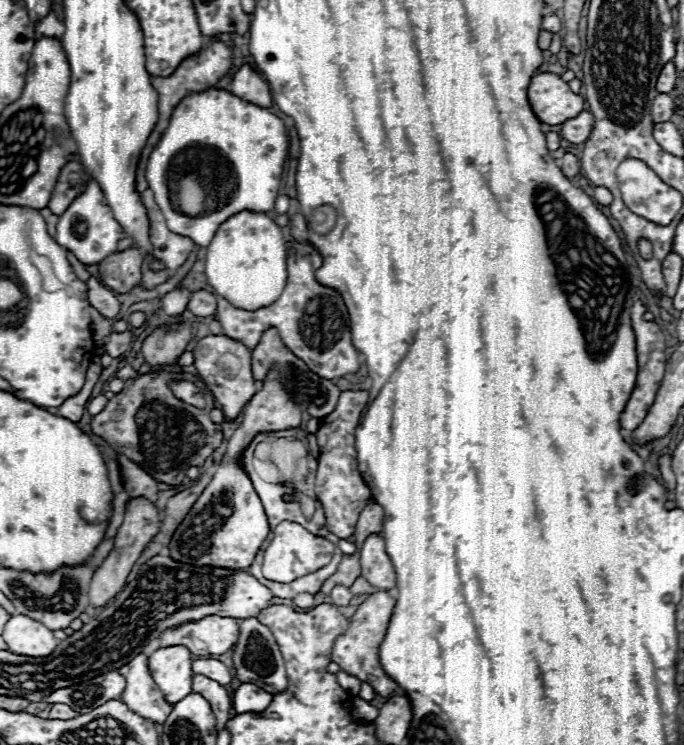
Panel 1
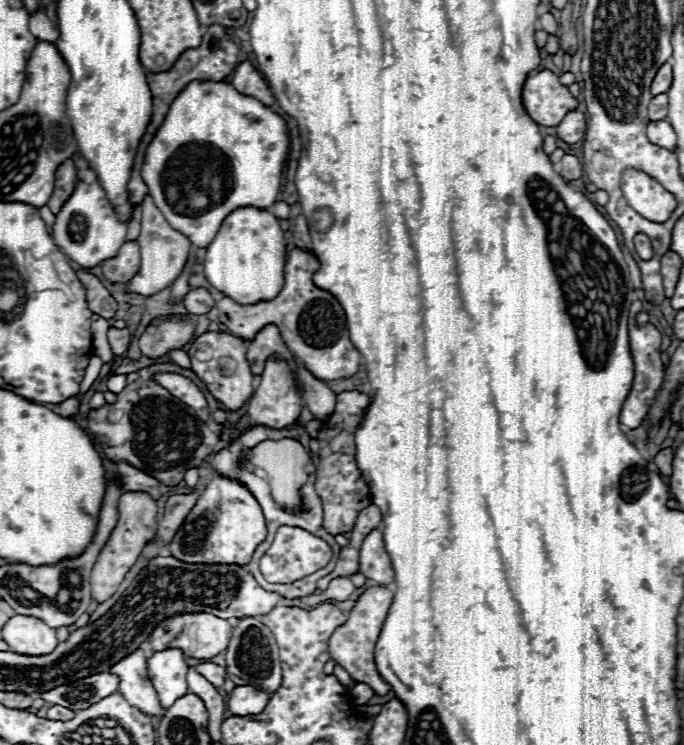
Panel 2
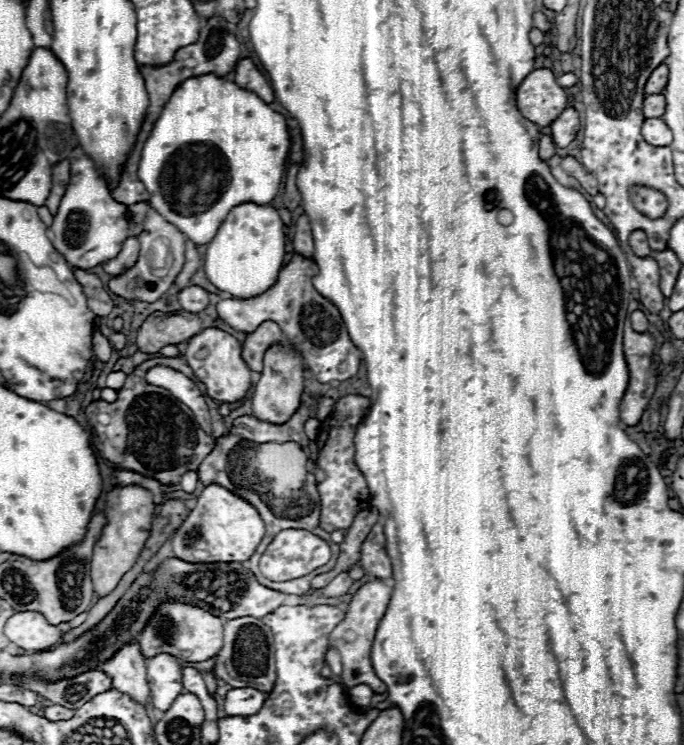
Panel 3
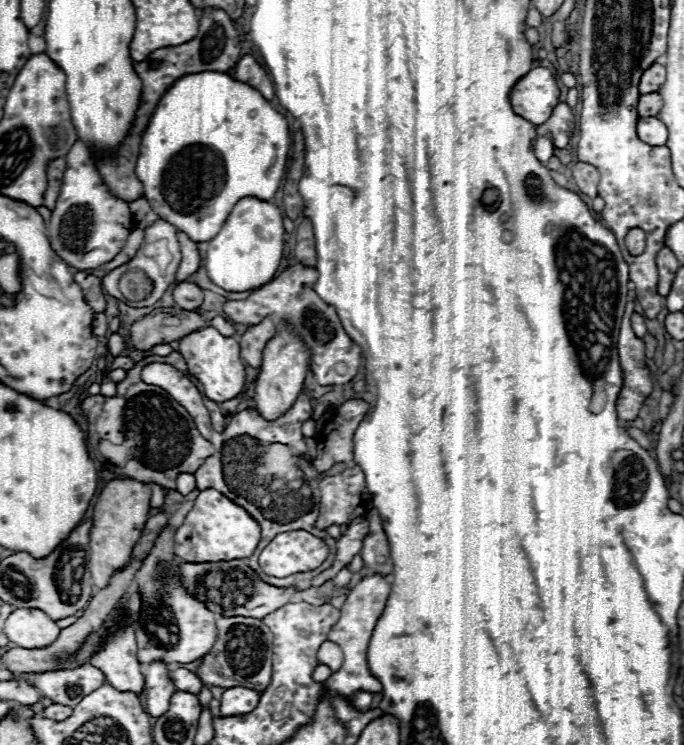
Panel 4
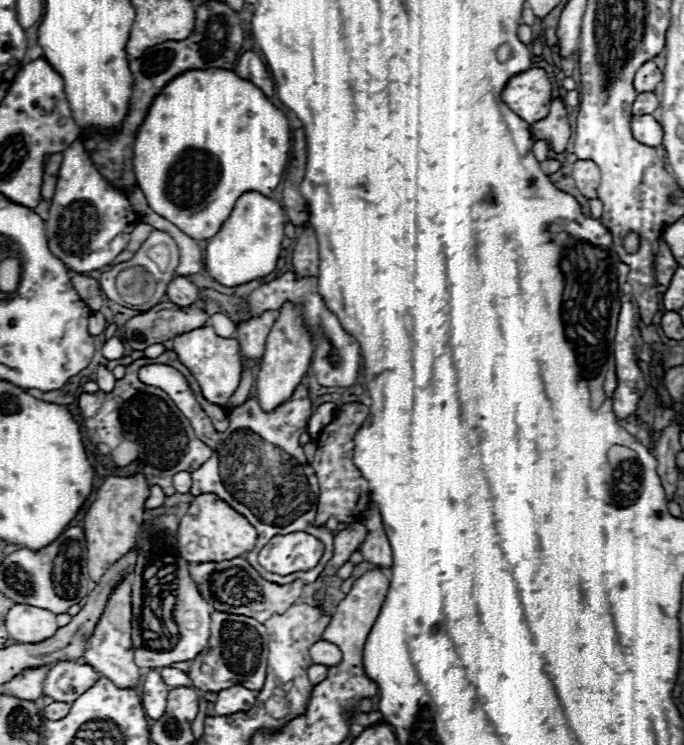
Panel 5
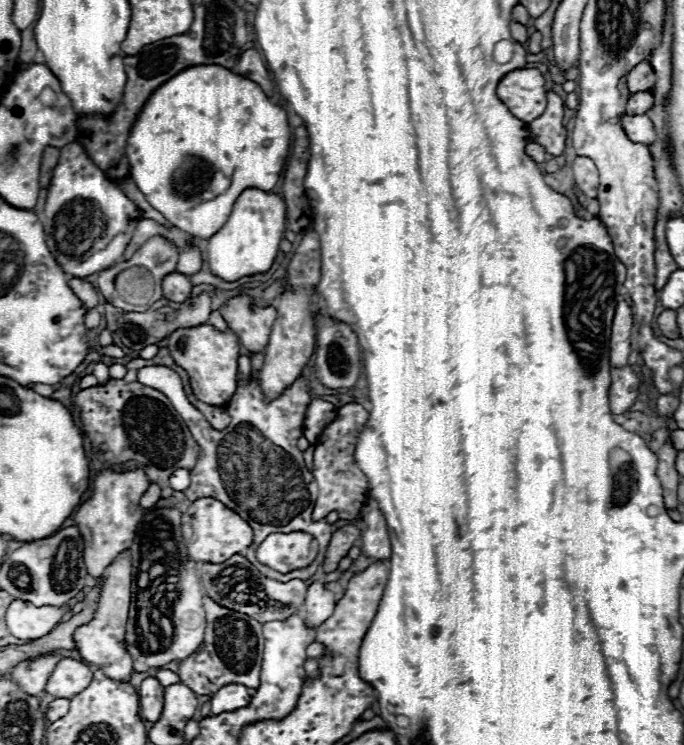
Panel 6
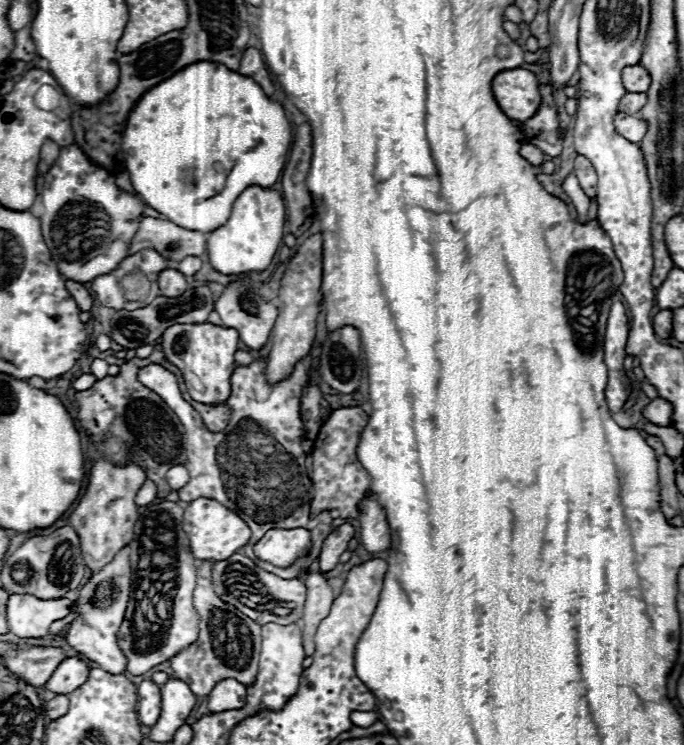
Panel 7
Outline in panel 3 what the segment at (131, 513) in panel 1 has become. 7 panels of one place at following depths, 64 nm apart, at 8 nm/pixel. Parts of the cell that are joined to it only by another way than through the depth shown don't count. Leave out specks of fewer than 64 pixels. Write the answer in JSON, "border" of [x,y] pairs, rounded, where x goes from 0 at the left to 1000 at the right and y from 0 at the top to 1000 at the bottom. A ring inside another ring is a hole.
{"border":[[[170,652],[155,663],[152,690],[158,693],[158,703],[152,706],[152,714],[140,728],[135,744],[135,762],[132,762],[137,795],[143,800],[161,797],[170,789],[173,779],[193,762],[193,757],[205,746],[225,695],[222,660],[208,652]]]}

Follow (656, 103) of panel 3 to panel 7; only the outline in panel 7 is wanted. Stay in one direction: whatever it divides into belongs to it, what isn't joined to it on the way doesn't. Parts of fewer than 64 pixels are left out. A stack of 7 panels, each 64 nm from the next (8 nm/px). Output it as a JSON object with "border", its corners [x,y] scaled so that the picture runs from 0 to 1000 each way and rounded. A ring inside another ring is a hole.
{"border":[[[915,123],[904,140],[904,150],[915,150],[915,153],[930,153],[939,142],[944,140],[944,126],[933,126],[933,123]]]}

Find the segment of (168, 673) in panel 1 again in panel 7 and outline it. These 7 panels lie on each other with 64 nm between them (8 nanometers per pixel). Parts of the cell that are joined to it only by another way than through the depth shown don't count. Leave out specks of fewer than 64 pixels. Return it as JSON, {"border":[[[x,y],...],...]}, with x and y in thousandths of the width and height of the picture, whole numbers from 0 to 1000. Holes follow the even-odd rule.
{"border":[[[211,913],[202,918],[202,942],[199,942],[199,958],[205,974],[222,977],[234,961],[234,921],[222,913]]]}

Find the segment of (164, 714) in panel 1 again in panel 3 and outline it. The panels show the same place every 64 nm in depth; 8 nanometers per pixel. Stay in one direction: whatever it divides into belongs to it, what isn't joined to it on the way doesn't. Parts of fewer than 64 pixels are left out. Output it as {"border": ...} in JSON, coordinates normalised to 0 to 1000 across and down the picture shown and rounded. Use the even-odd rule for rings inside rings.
{"border":[[[187,862],[181,870],[164,881],[164,886],[155,886],[146,891],[146,899],[164,910],[164,921],[173,929],[190,932],[205,945],[213,945],[219,937],[219,923],[213,915],[213,891],[205,878],[202,862]]]}

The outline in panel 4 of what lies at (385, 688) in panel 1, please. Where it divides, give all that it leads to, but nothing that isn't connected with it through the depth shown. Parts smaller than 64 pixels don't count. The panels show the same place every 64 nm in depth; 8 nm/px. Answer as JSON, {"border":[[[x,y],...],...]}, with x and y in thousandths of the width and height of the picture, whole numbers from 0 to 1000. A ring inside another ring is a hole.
{"border":[[[544,770],[529,776],[509,797],[503,813],[497,816],[497,830],[494,835],[485,840],[485,846],[480,848],[480,859],[494,864],[503,875],[503,889],[497,894],[494,902],[485,902],[485,907],[474,915],[477,921],[477,932],[480,934],[503,934],[512,937],[518,929],[529,926],[529,929],[556,929],[558,918],[541,905],[538,899],[538,889],[535,889],[535,872],[538,872],[538,862],[544,854],[544,846],[550,840],[550,832],[556,830],[564,805],[570,797],[570,781],[564,773],[556,770]]]}

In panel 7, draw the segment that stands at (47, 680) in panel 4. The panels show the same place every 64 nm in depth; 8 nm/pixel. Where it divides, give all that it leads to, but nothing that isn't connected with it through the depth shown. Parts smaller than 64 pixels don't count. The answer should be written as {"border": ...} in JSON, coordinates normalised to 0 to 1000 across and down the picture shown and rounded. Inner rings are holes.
{"border":[[[96,883],[73,907],[73,913],[64,918],[67,926],[76,926],[79,932],[102,932],[114,921],[120,921],[129,910],[129,894],[114,883]]]}

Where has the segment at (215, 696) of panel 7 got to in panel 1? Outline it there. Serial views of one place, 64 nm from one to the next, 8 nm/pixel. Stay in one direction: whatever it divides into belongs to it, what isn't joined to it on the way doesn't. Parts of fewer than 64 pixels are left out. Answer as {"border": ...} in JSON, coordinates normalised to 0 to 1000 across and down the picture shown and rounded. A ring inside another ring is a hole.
{"border":[[[351,918],[339,932],[339,950],[345,958],[383,956],[398,942],[398,932],[377,923],[374,918]]]}

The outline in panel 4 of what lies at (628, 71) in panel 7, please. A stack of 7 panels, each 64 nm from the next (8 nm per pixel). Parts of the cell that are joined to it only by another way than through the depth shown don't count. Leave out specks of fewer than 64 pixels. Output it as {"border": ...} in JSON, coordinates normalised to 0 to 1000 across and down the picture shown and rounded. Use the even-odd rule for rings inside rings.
{"border":[[[953,86],[947,94],[939,97],[933,123],[936,126],[962,123],[962,118],[971,113],[971,107],[974,107],[974,91],[968,86]]]}

